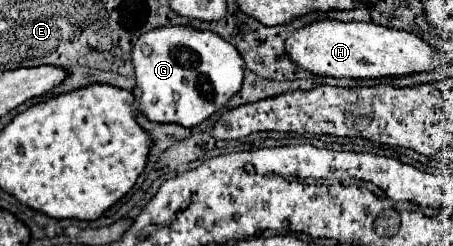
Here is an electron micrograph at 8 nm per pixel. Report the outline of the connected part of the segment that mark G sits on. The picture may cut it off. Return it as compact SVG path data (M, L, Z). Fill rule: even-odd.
M165 26L143 34L133 48L133 64L137 86L143 90L139 106L141 112L153 122L181 124L185 128L195 128L209 116L225 108L229 100L241 90L245 74L245 62L233 44L229 44L215 32L199 32L189 26Z

